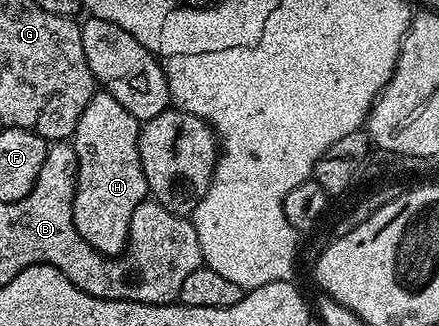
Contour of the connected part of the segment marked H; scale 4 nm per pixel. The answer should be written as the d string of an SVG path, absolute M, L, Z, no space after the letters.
M96 93L88 101L88 105L82 111L81 117L78 118L78 124L72 136L74 152L78 158L78 178L74 189L74 224L80 233L80 237L88 246L94 248L102 257L118 257L123 254L124 248L127 246L130 237L130 222L135 211L142 202L147 198L148 188L146 178L144 177L144 169L140 161L140 153L138 152L138 135L140 132L139 120L132 117L132 113L128 113L128 109L124 109L124 105L120 105L120 101L116 101L109 93Z

